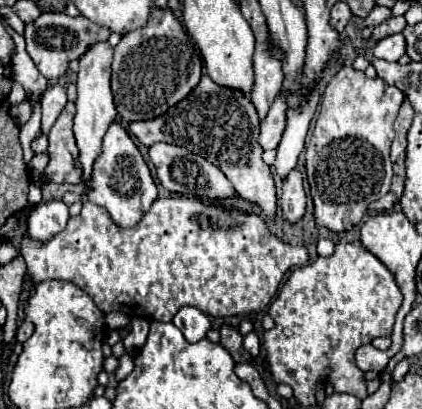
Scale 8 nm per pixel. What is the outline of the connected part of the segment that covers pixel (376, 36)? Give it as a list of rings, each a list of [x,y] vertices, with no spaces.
[[[390,17],[390,19],[386,19],[384,23],[380,23],[378,27],[374,27],[372,39],[374,39],[374,41],[380,41],[380,39],[384,39],[384,37],[388,37],[388,35],[400,33],[404,27],[406,27],[404,17]]]

